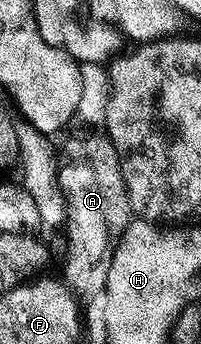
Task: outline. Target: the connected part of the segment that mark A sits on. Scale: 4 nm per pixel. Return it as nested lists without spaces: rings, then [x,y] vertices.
[[[107,132],[80,133],[62,149],[59,175],[65,196],[68,231],[68,258],[64,261],[63,280],[77,298],[96,297],[105,292],[112,262],[114,238],[123,233],[125,219],[133,216],[126,183],[122,179],[120,156]]]

